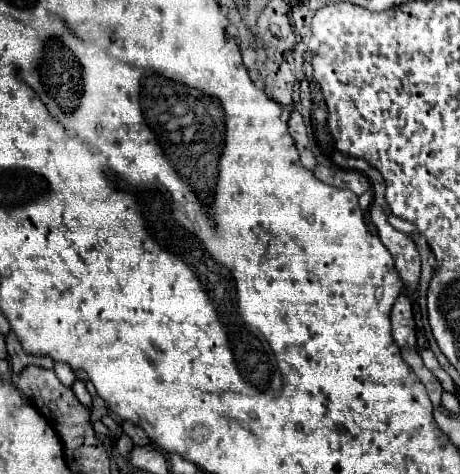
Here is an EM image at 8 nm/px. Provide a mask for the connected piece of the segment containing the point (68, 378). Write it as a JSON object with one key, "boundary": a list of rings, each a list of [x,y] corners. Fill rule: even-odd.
{"boundary":[[[55,362],[53,370],[55,370],[55,376],[57,376],[65,386],[71,386],[71,384],[75,382],[75,374],[73,374],[73,370],[71,370],[67,364],[63,364],[63,362]]]}

